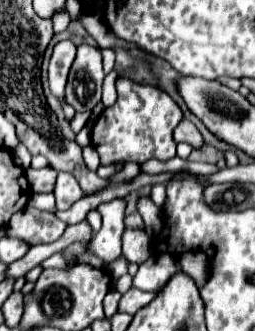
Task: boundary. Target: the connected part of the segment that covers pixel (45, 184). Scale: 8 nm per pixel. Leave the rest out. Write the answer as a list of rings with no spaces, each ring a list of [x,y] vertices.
[[[47,167],[47,169],[25,169],[25,177],[27,177],[27,183],[29,183],[29,189],[33,193],[51,193],[53,187],[55,187],[55,177],[57,177],[57,171]]]

